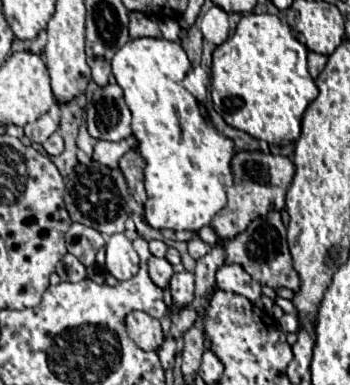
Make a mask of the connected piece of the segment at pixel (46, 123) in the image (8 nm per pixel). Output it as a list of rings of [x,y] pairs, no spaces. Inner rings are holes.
[[[45,114],[39,120],[27,124],[25,126],[25,134],[27,134],[27,138],[31,142],[39,142],[41,144],[41,142],[45,142],[57,130],[57,126],[59,126],[57,118],[53,118],[51,114]]]

